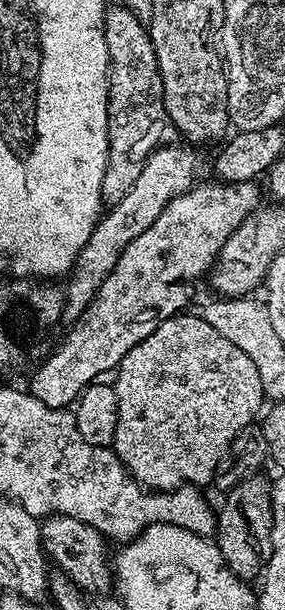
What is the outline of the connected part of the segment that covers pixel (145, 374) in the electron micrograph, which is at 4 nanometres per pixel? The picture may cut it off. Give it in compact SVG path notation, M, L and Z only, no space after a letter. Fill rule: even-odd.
M185 311L177 316L168 317L160 323L153 333L146 335L142 343L134 346L125 357L120 360L118 368L115 370L114 388L118 399L118 423L116 424L116 434L112 440L114 452L120 461L128 468L129 473L149 491L171 491L181 487L205 487L212 481L212 476L217 476L221 461L224 460L228 449L232 445L232 440L253 424L256 412L260 409L260 404L266 401L262 379L258 379L258 367L254 367L251 359L246 359L243 351L234 347L226 335L218 335L210 323L202 315L191 317L191 312Z

